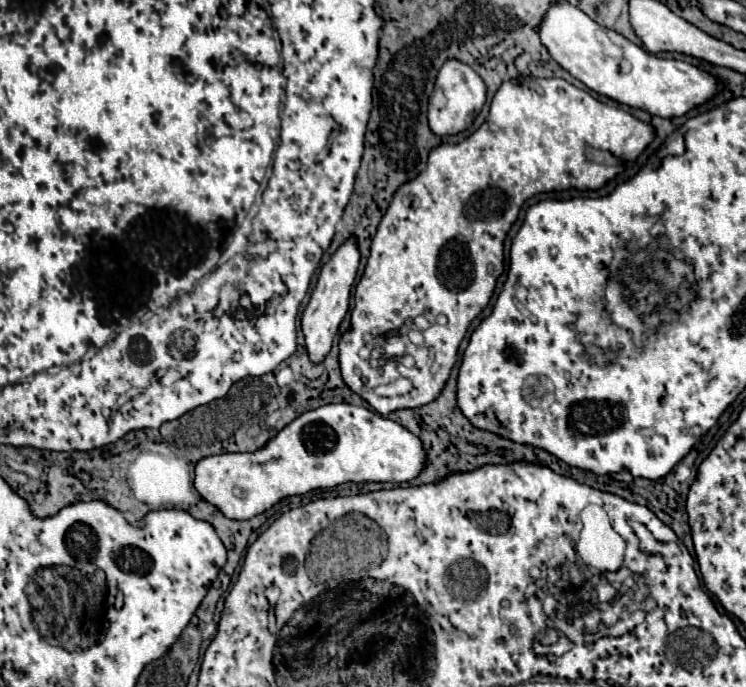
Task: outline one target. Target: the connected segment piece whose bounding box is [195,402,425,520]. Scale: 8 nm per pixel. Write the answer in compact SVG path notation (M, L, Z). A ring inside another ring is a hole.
M327 404L287 424L265 446L247 454L219 454L195 466L197 492L227 518L247 520L287 496L343 482L407 482L423 468L421 440L401 424L353 404Z

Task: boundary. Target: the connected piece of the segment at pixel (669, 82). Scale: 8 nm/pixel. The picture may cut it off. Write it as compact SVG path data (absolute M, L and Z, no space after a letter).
M553 2L539 26L539 38L553 60L587 88L621 104L647 110L653 116L685 116L695 106L709 102L715 96L715 90L719 90L719 82L697 66L683 60L657 58L617 32L605 30L605 34L601 34L603 30L603 26L577 6L571 6L569 2Z

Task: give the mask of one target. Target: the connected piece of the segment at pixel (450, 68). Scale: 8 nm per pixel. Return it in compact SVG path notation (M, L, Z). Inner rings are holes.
M447 60L437 74L435 96L431 96L429 100L429 126L433 134L453 136L467 130L475 120L475 116L481 112L485 100L487 100L487 90L481 76L463 62Z

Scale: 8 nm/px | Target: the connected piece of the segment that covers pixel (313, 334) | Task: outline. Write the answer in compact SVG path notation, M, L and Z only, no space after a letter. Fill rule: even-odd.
M349 238L333 256L331 260L321 268L319 280L311 292L311 300L301 316L301 330L305 336L305 348L309 354L309 360L319 364L325 360L333 346L333 338L339 330L341 320L345 318L349 310L349 296L351 296L351 286L357 276L357 266L359 266L359 250L355 244L355 238Z

